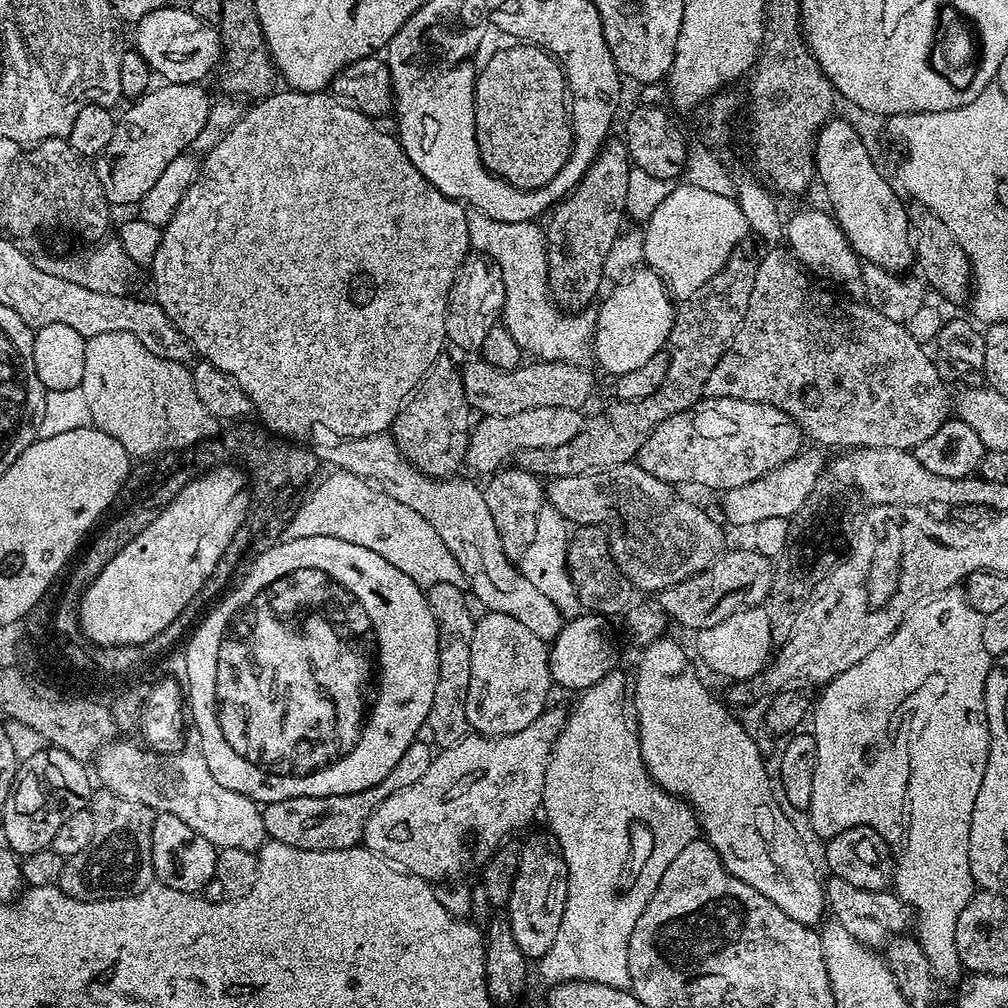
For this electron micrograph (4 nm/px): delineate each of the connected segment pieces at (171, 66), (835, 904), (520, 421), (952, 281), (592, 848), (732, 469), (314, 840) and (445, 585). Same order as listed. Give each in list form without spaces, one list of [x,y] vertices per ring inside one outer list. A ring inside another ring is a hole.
[[[165,6],[146,14],[135,25],[136,28],[136,48],[140,51],[140,56],[157,72],[158,75],[170,84],[194,84],[203,81],[203,76],[208,71],[217,67],[221,59],[222,36],[211,23],[198,19],[194,14],[190,14],[181,8]]]
[[[829,875],[827,879],[824,884],[824,898],[831,919],[865,948],[883,949],[894,937],[903,936],[909,931],[908,923],[913,923],[913,912],[895,891],[871,892],[850,886],[850,882],[846,882],[844,878]]]
[[[538,406],[534,410],[522,410],[512,417],[484,416],[477,424],[475,421],[468,433],[464,464],[476,472],[495,473],[505,463],[503,460],[507,456],[515,457],[531,448],[557,448],[562,446],[562,442],[570,442],[570,438],[584,429],[585,419],[581,409],[570,406]]]
[[[915,202],[907,205],[908,227],[912,234],[912,251],[914,253],[914,264],[918,269],[919,275],[926,281],[927,287],[936,292],[941,292],[952,304],[960,304],[969,299],[970,296],[970,277],[972,267],[968,264],[966,254],[962,246],[950,234],[950,226],[938,218],[924,204]]]
[[[613,670],[608,672],[600,681],[594,682],[592,686],[581,691],[577,702],[573,708],[570,708],[568,712],[568,720],[564,724],[563,730],[560,732],[560,737],[556,739],[555,744],[552,745],[552,757],[548,760],[546,766],[546,782],[544,783],[544,802],[542,805],[543,815],[548,815],[547,827],[554,833],[560,843],[560,849],[564,855],[564,861],[566,862],[566,870],[568,871],[568,897],[566,898],[566,910],[562,914],[562,926],[558,930],[558,938],[554,938],[554,946],[550,946],[550,950],[542,957],[538,962],[538,968],[540,968],[540,976],[544,980],[549,980],[549,985],[555,986],[557,984],[564,983],[565,980],[593,980],[599,984],[605,984],[606,986],[614,986],[615,988],[627,989],[629,987],[628,982],[628,947],[630,946],[630,934],[634,934],[634,922],[638,922],[638,918],[642,918],[642,910],[646,910],[646,902],[650,902],[650,898],[654,894],[654,890],[658,890],[658,882],[662,882],[662,874],[666,874],[666,870],[650,870],[644,866],[644,862],[654,862],[650,860],[648,856],[604,856],[604,852],[620,852],[620,854],[654,854],[650,848],[626,848],[626,834],[630,830],[642,830],[642,828],[654,828],[654,830],[662,830],[662,832],[668,832],[668,834],[676,834],[676,838],[680,842],[686,842],[689,844],[691,840],[697,835],[698,825],[696,823],[696,817],[687,803],[681,802],[677,797],[671,796],[669,800],[666,800],[666,791],[662,794],[658,794],[658,785],[650,786],[650,782],[646,782],[644,790],[632,790],[632,792],[626,792],[626,794],[610,794],[608,798],[604,798],[604,804],[602,804],[602,810],[600,814],[594,812],[594,820],[590,820],[590,814],[592,814],[592,802],[598,800],[600,792],[608,792],[610,786],[616,786],[620,782],[612,782],[612,780],[622,780],[622,776],[640,776],[642,770],[642,776],[649,776],[647,770],[644,768],[644,760],[640,757],[640,742],[637,733],[634,731],[633,725],[624,717],[624,708],[620,705],[620,695],[625,695],[626,684],[620,681],[619,671]],[[632,882],[640,882],[642,886],[634,888]],[[612,888],[634,888],[630,896],[618,896],[614,894]]]
[[[721,399],[712,402],[709,408],[693,406],[687,412],[674,414],[674,418],[666,418],[646,438],[640,450],[638,463],[654,478],[666,484],[701,484],[704,488],[741,488],[757,480],[762,474],[774,470],[779,464],[786,463],[801,451],[802,429],[796,421],[791,420],[782,410],[759,400]]]
[[[417,738],[410,746],[406,746],[406,754],[402,754],[402,758],[398,758],[398,766],[394,766],[394,770],[390,770],[390,774],[386,774],[386,778],[382,778],[382,782],[378,782],[373,788],[345,796],[299,796],[298,798],[279,800],[273,804],[265,804],[262,808],[265,837],[268,840],[277,840],[286,846],[294,846],[302,850],[346,850],[357,847],[363,841],[364,827],[370,814],[374,814],[374,810],[390,794],[414,786],[414,782],[418,782],[418,778],[422,778],[422,774],[426,774],[433,755],[433,745],[428,742],[423,744],[423,739]]]
[[[451,579],[440,580],[426,588],[430,614],[434,614],[438,630],[438,682],[434,686],[434,702],[430,702],[426,732],[432,735],[431,743],[440,750],[454,746],[469,731],[466,694],[470,686],[470,642],[477,622],[477,617],[468,609],[465,589],[452,583]]]

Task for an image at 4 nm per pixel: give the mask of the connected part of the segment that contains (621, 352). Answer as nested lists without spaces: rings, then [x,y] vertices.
[[[637,267],[617,284],[620,285],[601,302],[600,313],[594,316],[596,360],[612,378],[638,370],[638,366],[650,362],[650,358],[667,345],[674,315],[674,300],[669,288],[652,268]]]

